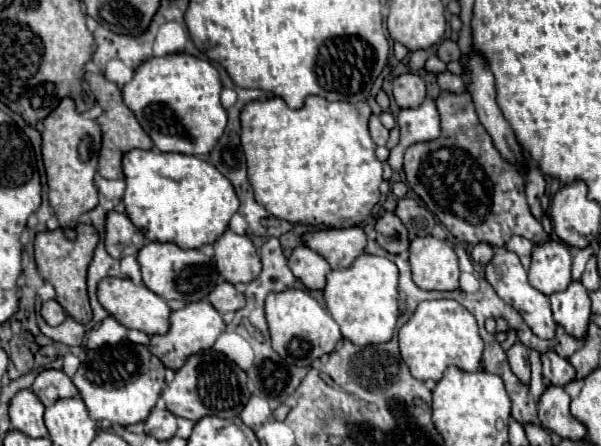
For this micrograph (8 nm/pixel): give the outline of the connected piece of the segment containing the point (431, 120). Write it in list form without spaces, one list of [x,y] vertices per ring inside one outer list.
[[[426,98],[418,108],[400,110],[398,126],[400,126],[400,142],[390,152],[388,158],[392,170],[400,170],[402,156],[408,146],[416,142],[430,142],[440,136],[440,114],[436,110],[436,100]]]

